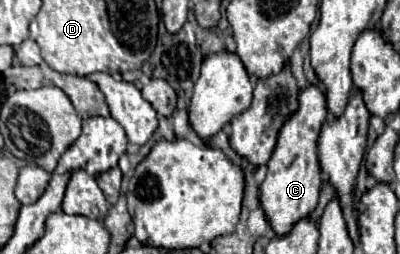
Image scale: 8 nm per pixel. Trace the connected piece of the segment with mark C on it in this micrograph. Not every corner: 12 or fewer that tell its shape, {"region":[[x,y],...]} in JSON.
{"region":[[318,86],[282,126],[260,206],[284,236],[318,206]]}

